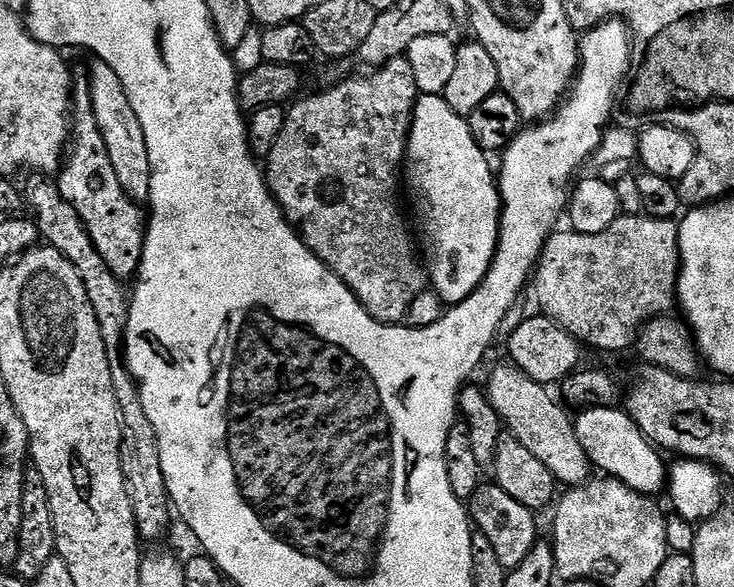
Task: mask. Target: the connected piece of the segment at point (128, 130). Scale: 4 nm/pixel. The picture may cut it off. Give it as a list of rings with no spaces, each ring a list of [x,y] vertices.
[[[93,59],[92,73],[86,76],[92,101],[94,102],[94,118],[98,118],[98,130],[106,142],[106,154],[110,154],[110,166],[114,166],[114,174],[118,174],[118,182],[122,182],[122,190],[132,200],[147,201],[150,194],[150,154],[146,150],[146,134],[142,134],[142,122],[138,122],[138,114],[134,114],[134,106],[130,106],[130,98],[126,98],[126,89],[118,79],[118,74],[106,66],[106,62]]]

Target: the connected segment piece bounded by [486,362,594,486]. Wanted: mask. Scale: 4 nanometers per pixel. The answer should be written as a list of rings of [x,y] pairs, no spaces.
[[[508,362],[489,374],[486,387],[487,398],[499,414],[503,427],[515,440],[522,442],[522,446],[526,446],[526,450],[530,450],[530,454],[546,466],[546,470],[550,470],[555,480],[564,486],[586,484],[593,475],[594,467],[578,440],[569,409],[548,392],[551,391],[545,385],[534,382],[534,378],[522,374],[522,370]]]

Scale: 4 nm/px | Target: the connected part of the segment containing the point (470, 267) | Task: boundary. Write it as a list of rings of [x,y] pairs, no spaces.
[[[421,95],[417,99],[416,108],[412,111],[412,129],[408,132],[402,176],[406,181],[407,195],[408,192],[412,195],[412,212],[416,215],[415,231],[418,233],[418,244],[422,249],[422,260],[426,265],[431,291],[448,306],[462,302],[480,285],[482,278],[486,278],[492,269],[492,259],[496,256],[502,205],[498,180],[488,160],[489,157],[478,146],[478,142],[474,142],[474,134],[470,134],[467,119],[454,114],[454,110],[446,106],[443,95]]]

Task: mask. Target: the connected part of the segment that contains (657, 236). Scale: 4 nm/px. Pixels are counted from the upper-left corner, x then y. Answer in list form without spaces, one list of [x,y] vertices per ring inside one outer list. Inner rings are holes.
[[[622,214],[612,223],[610,230],[602,230],[602,234],[578,234],[571,230],[553,232],[536,261],[534,284],[536,280],[539,311],[576,337],[581,345],[588,347],[589,344],[600,352],[624,352],[635,345],[644,321],[673,311],[678,300],[676,277],[679,274],[680,230],[677,221],[643,214]]]

